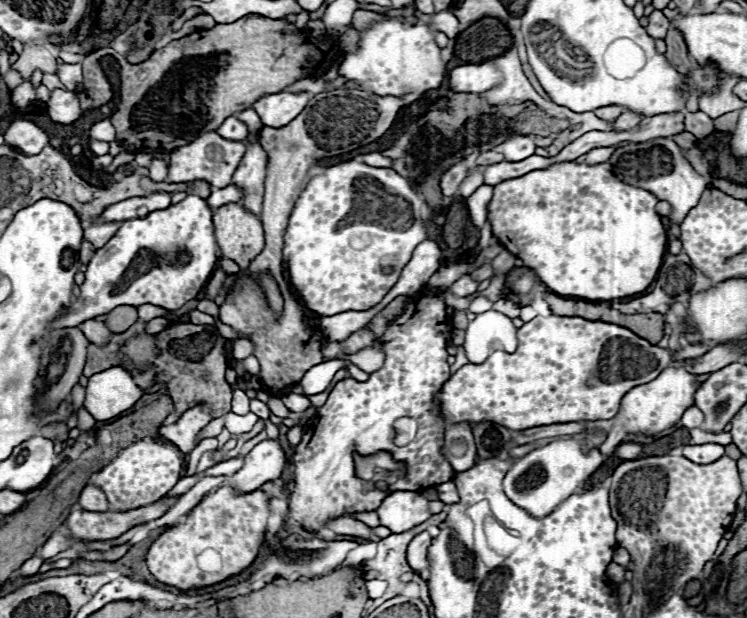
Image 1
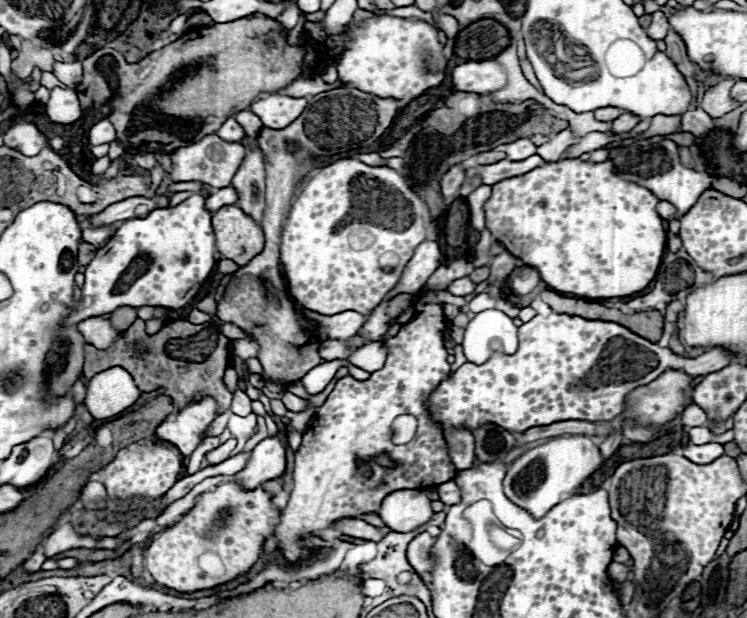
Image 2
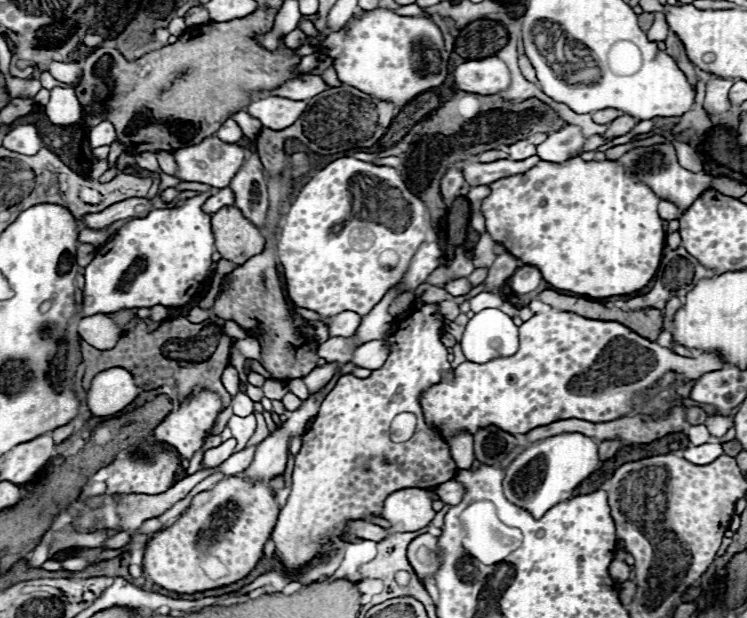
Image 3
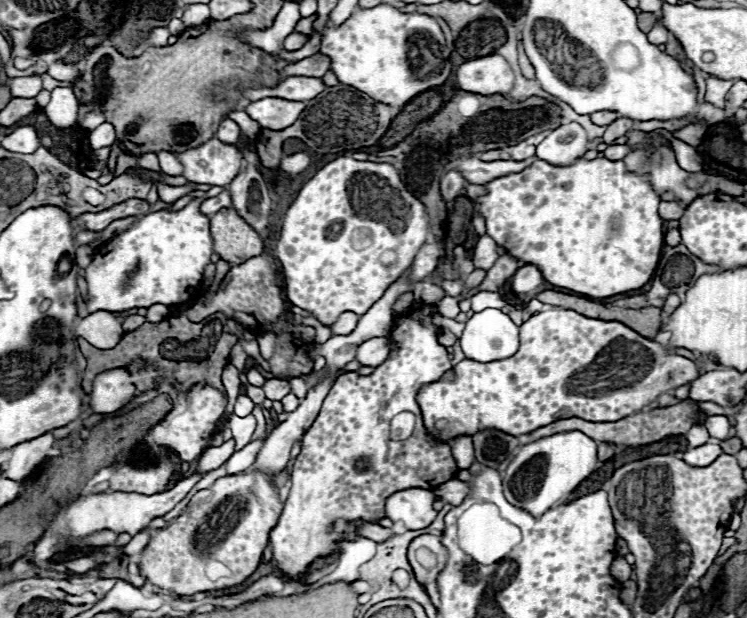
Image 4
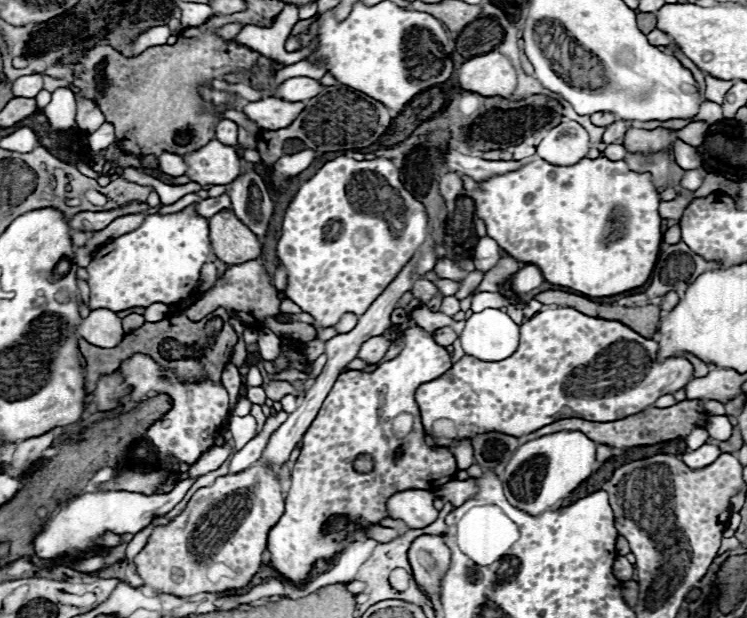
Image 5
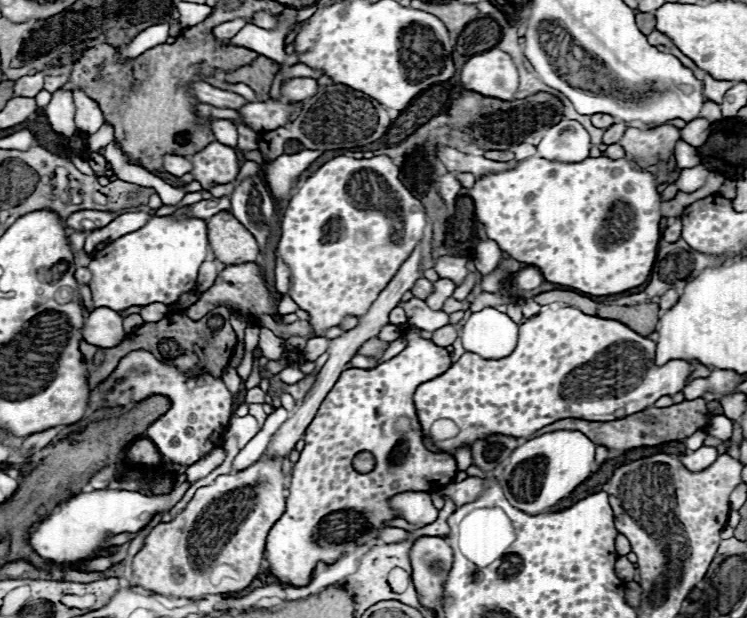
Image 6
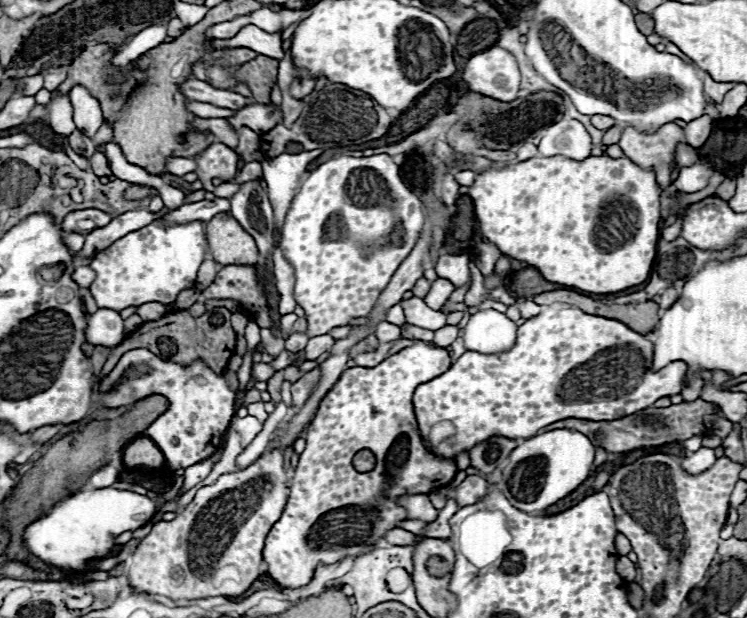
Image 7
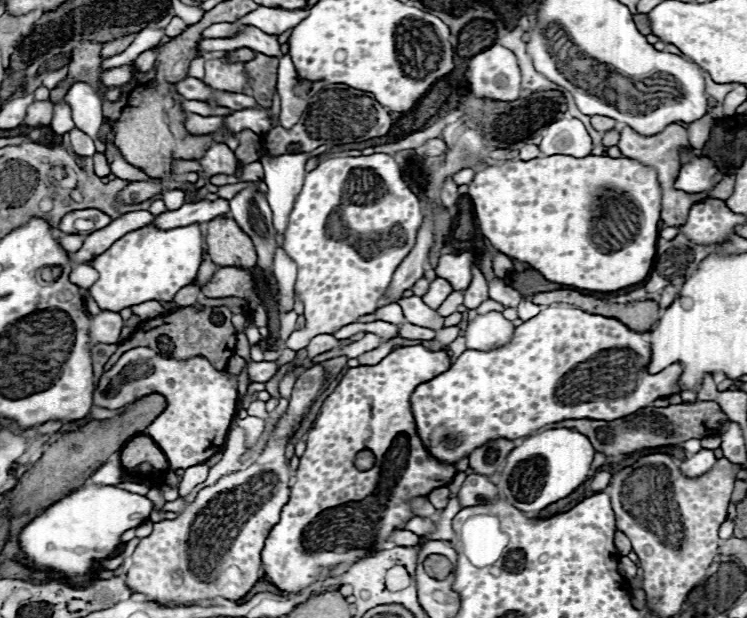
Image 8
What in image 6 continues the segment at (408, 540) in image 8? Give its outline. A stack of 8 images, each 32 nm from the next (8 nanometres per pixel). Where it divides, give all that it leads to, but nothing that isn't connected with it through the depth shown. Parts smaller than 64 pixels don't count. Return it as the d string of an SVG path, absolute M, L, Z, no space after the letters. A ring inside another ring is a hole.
M386 528L386 530L380 532L380 540L388 542L388 544L404 542L404 540L408 540L408 536L410 536L410 534L408 534L406 530L402 530L402 528Z

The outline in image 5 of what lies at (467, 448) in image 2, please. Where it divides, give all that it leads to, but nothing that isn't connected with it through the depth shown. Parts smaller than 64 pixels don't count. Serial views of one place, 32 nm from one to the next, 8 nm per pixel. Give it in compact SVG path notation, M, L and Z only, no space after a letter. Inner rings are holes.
M462 440L460 444L456 444L456 446L454 446L454 450L452 450L452 454L454 454L454 458L456 458L456 462L458 462L458 468L460 468L460 470L466 470L466 468L470 468L470 466L474 464L472 444L470 444L468 440Z

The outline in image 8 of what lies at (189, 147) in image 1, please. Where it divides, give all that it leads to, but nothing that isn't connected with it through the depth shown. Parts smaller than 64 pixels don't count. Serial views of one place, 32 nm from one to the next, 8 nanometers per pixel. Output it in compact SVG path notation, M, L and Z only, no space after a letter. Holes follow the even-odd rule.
M212 144L212 148L198 160L208 176L216 174L234 174L236 158L226 144Z

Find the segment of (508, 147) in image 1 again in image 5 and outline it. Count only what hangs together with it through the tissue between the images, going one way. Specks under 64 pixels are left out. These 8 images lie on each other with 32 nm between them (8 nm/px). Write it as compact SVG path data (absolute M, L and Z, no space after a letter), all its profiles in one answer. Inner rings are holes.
M518 144L518 146L512 146L512 148L508 148L512 154L514 154L514 160L522 160L522 158L528 158L528 156L532 156L534 152L536 152L536 148L534 146L528 146L528 144Z

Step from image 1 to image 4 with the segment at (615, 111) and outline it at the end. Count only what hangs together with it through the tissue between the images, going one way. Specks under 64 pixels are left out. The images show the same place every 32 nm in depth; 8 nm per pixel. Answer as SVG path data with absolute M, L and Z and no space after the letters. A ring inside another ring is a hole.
M594 112L592 114L592 122L598 124L598 126L608 126L614 120L618 120L618 114L616 112Z

